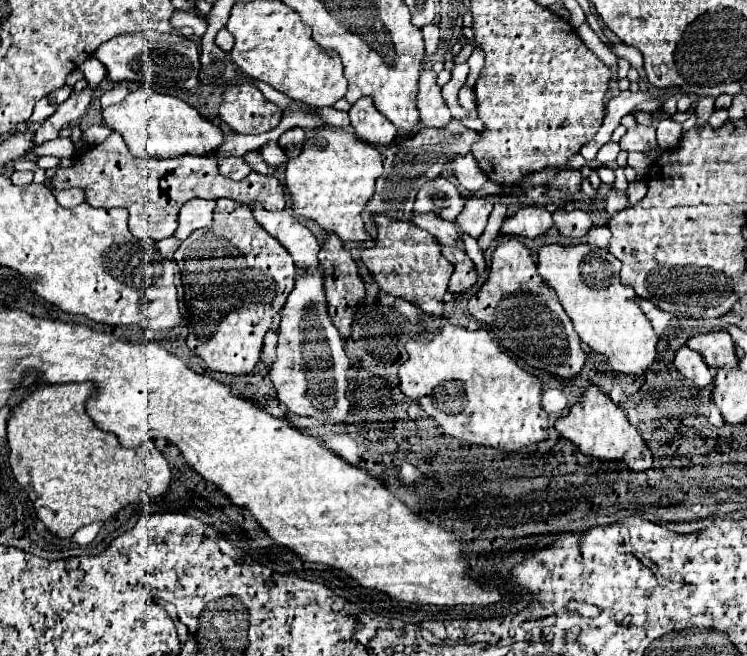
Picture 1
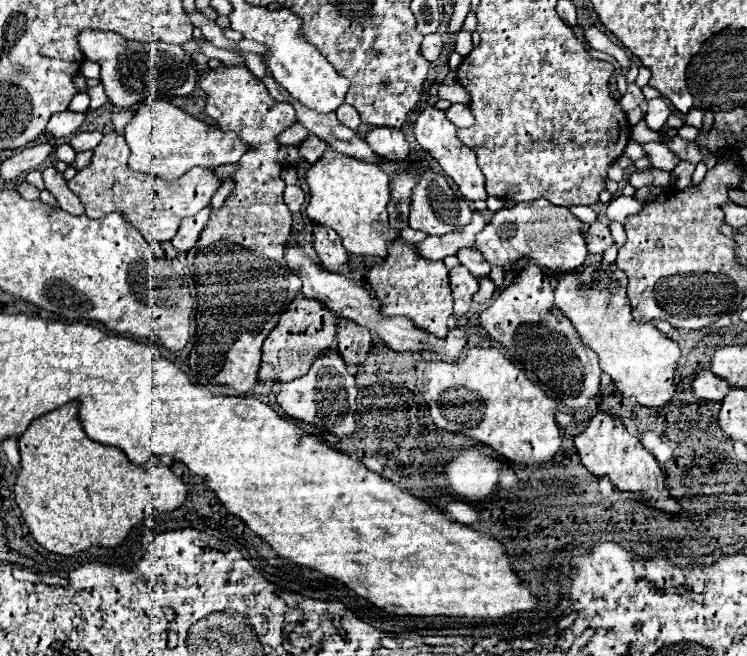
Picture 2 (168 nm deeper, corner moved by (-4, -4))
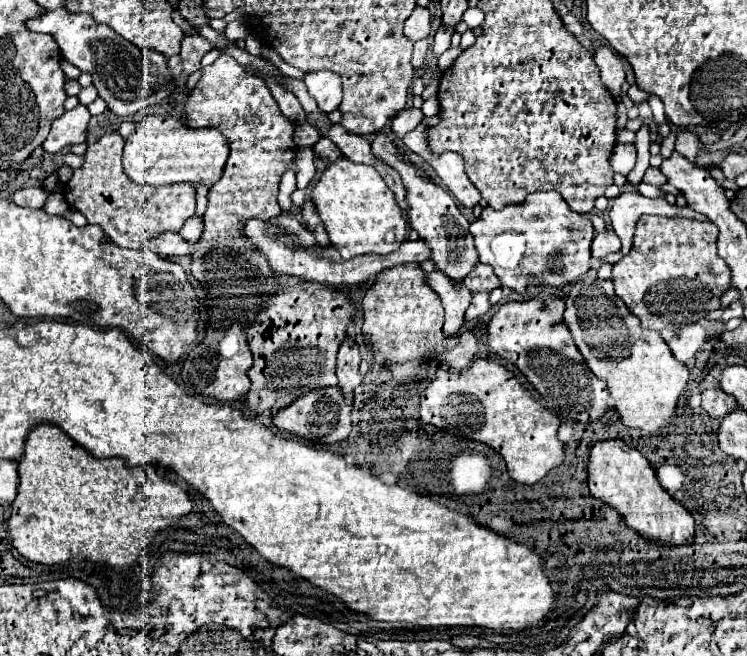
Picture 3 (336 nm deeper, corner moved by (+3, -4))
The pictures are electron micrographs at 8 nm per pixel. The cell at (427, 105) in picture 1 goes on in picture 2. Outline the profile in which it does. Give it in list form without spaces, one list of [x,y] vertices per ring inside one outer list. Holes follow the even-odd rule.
[[[426,105],[426,109],[418,115],[416,123],[414,123],[414,135],[416,141],[422,149],[426,149],[442,167],[442,171],[458,185],[460,193],[470,199],[470,201],[478,201],[478,199],[486,199],[488,193],[484,189],[484,175],[476,165],[476,153],[472,153],[472,149],[468,149],[458,137],[456,137],[456,125],[452,125],[446,117],[446,111],[438,109],[436,105]]]

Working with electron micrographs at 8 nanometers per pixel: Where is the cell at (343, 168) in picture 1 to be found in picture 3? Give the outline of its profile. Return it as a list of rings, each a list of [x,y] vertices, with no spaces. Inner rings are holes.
[[[347,157],[329,163],[321,179],[315,183],[311,197],[325,223],[333,247],[343,259],[369,253],[391,253],[407,237],[407,221],[393,193],[387,189],[379,173],[369,169],[369,165],[357,165]]]

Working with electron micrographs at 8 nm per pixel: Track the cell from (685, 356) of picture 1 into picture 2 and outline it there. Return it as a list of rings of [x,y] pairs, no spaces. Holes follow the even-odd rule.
[[[698,369],[696,377],[692,379],[692,389],[698,399],[706,401],[722,401],[724,393],[728,393],[728,383],[716,377],[710,369]]]

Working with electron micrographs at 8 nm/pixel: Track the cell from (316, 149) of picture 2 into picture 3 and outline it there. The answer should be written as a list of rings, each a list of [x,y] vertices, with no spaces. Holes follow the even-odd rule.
[[[321,137],[319,143],[313,147],[313,151],[315,151],[315,155],[319,155],[325,163],[333,163],[333,161],[337,161],[337,159],[343,157],[343,153],[337,149],[337,145],[331,143],[327,137]]]

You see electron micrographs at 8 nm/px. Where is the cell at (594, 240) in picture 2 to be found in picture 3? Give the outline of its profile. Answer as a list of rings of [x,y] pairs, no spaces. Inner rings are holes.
[[[605,231],[605,233],[597,233],[593,239],[593,247],[591,253],[595,259],[603,259],[609,253],[615,253],[621,249],[621,241],[613,231]]]

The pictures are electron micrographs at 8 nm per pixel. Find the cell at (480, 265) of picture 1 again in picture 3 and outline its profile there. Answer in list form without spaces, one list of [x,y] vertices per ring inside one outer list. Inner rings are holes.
[[[475,293],[475,295],[473,295],[473,301],[471,301],[469,309],[467,309],[465,319],[467,319],[467,321],[473,321],[473,319],[477,319],[477,317],[483,317],[489,309],[491,309],[491,305],[489,305],[489,295],[487,295],[487,293]]]

